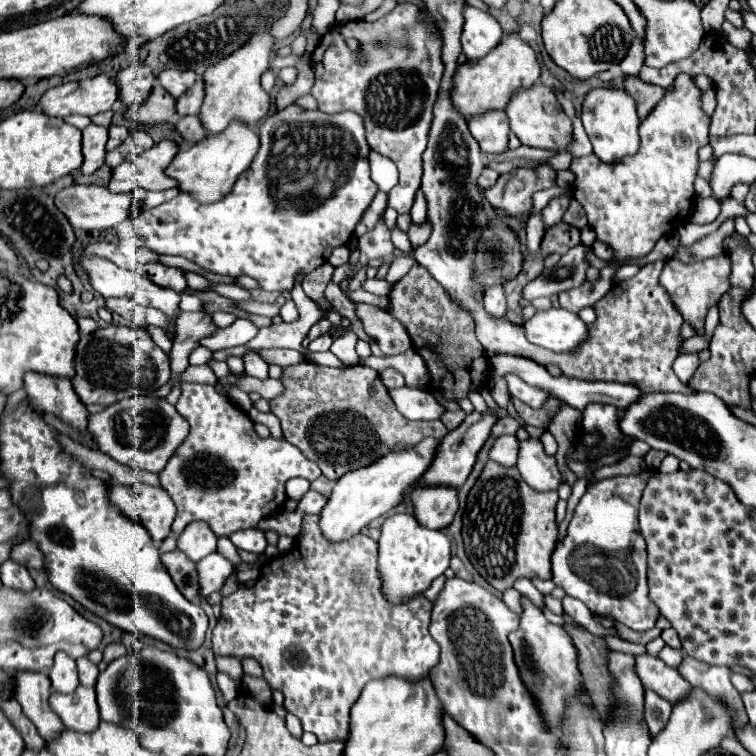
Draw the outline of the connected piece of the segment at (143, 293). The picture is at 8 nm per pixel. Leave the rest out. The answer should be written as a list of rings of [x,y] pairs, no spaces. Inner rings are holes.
[[[80,256],[80,262],[82,262],[82,266],[86,268],[86,272],[90,276],[92,288],[96,292],[100,292],[104,298],[132,298],[140,306],[152,306],[152,308],[162,310],[172,320],[178,318],[178,314],[180,314],[180,294],[176,290],[158,286],[158,284],[150,282],[148,278],[144,278],[140,274],[134,274],[130,270],[122,270],[122,268],[114,266],[112,262],[102,260],[102,258],[84,258],[84,256]]]

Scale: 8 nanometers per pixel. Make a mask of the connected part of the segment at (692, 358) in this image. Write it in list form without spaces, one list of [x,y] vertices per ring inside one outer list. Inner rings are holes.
[[[682,354],[674,360],[674,372],[686,384],[686,380],[690,380],[690,376],[696,372],[698,364],[700,364],[700,360],[696,354]]]

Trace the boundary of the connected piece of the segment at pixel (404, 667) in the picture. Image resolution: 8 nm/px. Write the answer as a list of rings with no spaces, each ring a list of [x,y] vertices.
[[[304,514],[298,546],[288,554],[268,560],[250,590],[236,590],[226,596],[222,600],[222,614],[212,630],[214,656],[258,660],[270,688],[284,694],[284,708],[298,716],[304,730],[316,734],[318,742],[346,740],[350,708],[366,682],[386,676],[418,682],[438,664],[438,644],[428,632],[432,602],[424,596],[414,596],[414,600],[402,606],[386,604],[380,596],[376,564],[378,544],[372,538],[358,534],[342,544],[330,544],[318,532],[318,516]]]

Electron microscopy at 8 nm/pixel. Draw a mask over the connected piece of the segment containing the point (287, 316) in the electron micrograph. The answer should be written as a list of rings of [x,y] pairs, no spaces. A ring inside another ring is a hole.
[[[286,300],[286,304],[280,308],[280,318],[282,318],[284,322],[294,322],[294,320],[298,320],[298,308],[296,308],[296,304],[294,304],[292,300]]]

